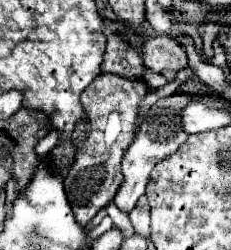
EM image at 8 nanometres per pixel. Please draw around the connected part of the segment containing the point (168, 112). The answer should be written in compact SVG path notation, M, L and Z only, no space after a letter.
M172 95L172 97L166 97L166 99L160 99L146 115L146 119L142 121L140 125L140 131L134 139L134 143L128 147L128 151L124 153L124 159L122 159L122 175L124 175L124 181L114 197L114 205L124 211L124 213L130 213L136 205L136 201L144 195L144 189L148 185L148 179L150 179L150 171L154 169L154 165L158 161L162 161L164 157L168 157L170 153L174 153L188 137L178 129L178 109L182 109L182 105L188 105L190 101L194 101L196 97L194 95Z

